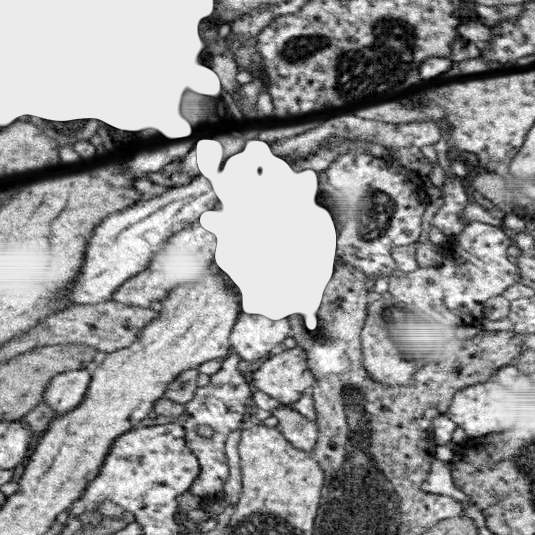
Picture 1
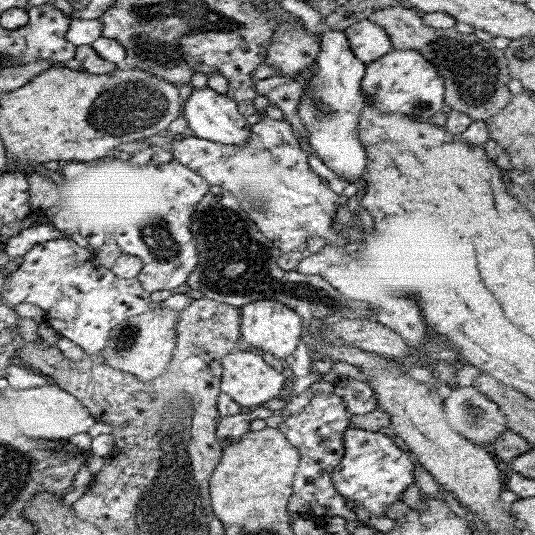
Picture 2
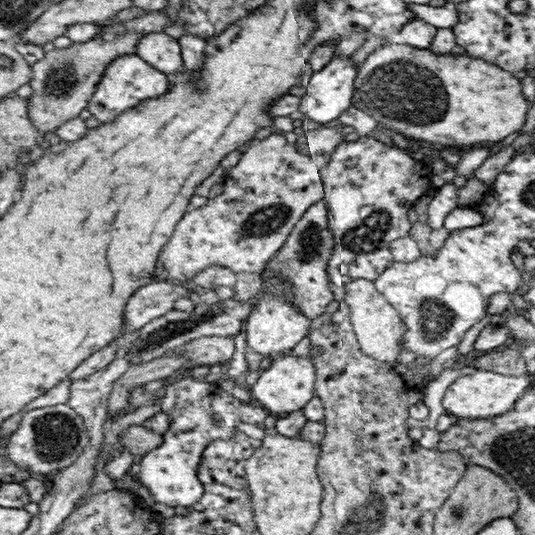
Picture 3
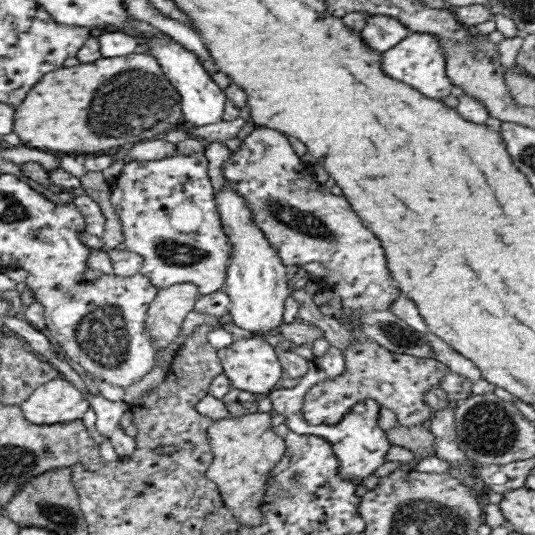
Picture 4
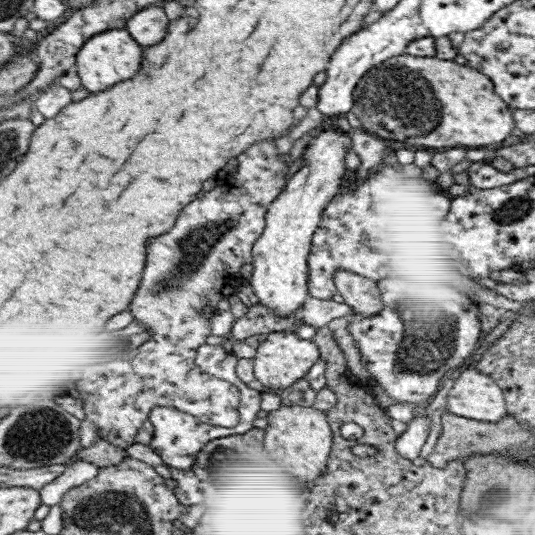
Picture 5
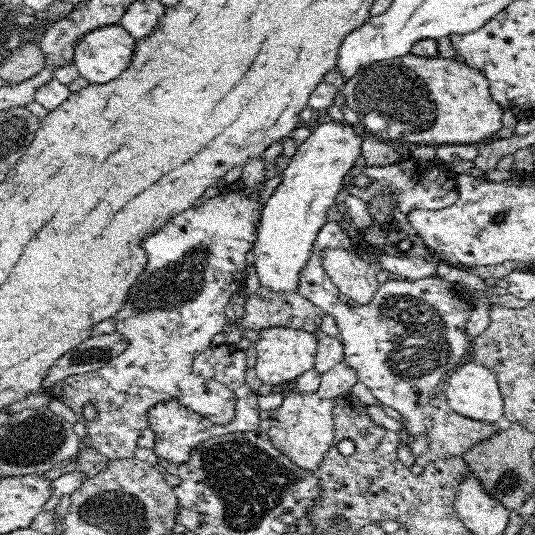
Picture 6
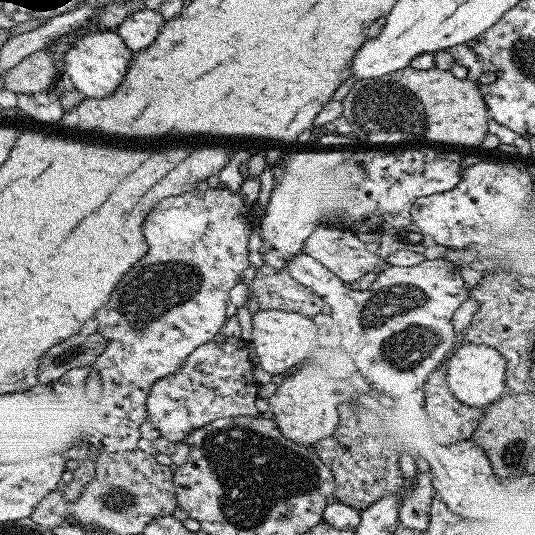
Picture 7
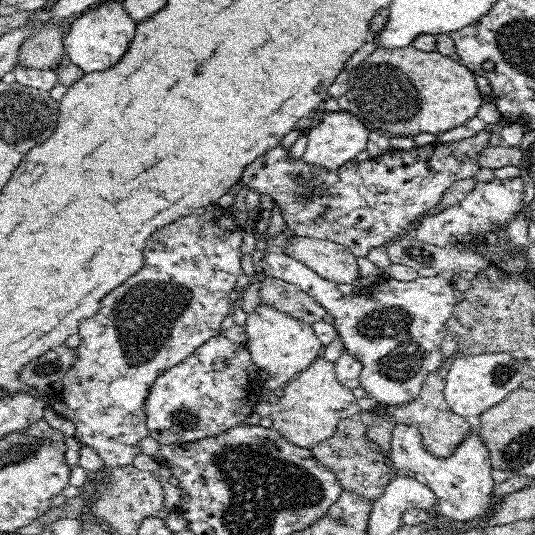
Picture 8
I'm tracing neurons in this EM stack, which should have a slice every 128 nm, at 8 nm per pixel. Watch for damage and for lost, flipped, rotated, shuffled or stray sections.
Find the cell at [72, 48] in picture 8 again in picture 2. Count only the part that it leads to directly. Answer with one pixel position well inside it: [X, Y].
[401, 82]

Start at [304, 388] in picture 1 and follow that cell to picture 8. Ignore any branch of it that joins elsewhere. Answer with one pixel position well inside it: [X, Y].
[282, 346]

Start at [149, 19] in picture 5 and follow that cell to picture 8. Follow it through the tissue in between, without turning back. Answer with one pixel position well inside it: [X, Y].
[143, 2]

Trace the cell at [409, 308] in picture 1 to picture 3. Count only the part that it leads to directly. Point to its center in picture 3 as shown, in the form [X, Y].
[381, 329]

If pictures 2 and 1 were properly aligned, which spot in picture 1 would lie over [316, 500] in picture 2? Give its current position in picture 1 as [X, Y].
[216, 491]

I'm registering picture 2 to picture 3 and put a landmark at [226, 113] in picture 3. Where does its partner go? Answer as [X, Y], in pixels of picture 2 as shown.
[310, 100]

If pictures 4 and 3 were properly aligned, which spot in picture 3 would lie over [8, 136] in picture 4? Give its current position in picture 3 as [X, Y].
[524, 123]

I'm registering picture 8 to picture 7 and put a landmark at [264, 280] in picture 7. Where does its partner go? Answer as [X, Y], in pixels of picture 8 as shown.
[263, 289]

